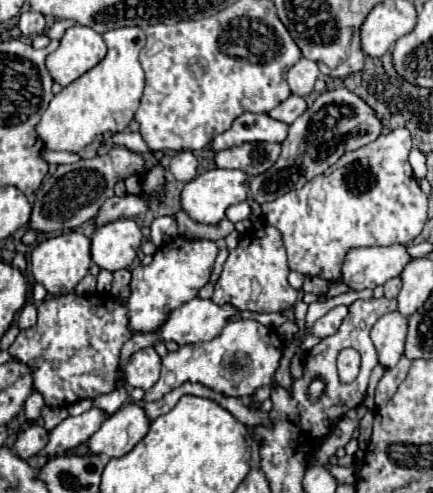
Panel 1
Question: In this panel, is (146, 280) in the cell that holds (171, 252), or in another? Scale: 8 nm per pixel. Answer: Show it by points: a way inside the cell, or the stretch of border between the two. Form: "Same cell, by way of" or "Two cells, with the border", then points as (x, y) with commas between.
Same cell, by way of (163, 263)

